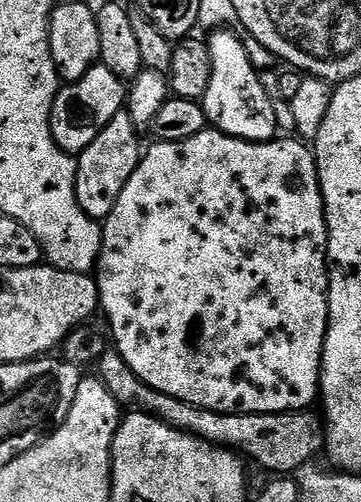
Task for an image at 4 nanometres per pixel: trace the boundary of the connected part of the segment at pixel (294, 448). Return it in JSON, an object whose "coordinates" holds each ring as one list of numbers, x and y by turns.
{"coordinates":[[107,350,102,353,97,367,100,368,101,379,107,385,115,403,120,406,126,406,131,410,148,412,156,419,168,424,170,428,175,428,179,432,188,432,190,436,216,444,218,448,229,448,233,452,238,452,240,456,251,460,255,464,260,464,267,474,294,474,298,472,301,466,312,463,316,459,315,451,321,448,321,424,315,421,314,411,304,410,302,412,270,412,269,414,241,414,240,412,214,412,208,408,198,408,189,402,181,402,169,394,154,392,148,384,141,382,137,374,129,370,129,366,119,357,118,352]]}

